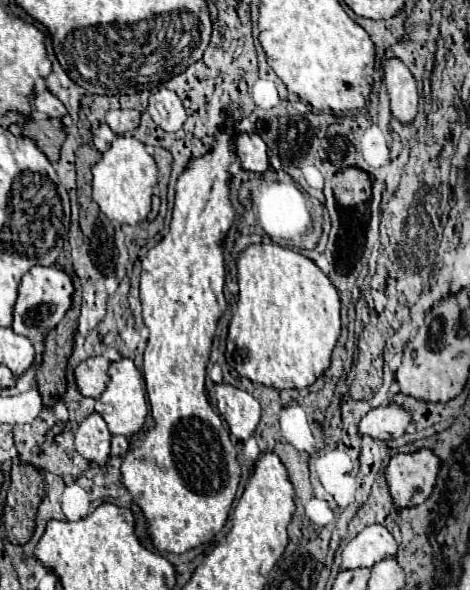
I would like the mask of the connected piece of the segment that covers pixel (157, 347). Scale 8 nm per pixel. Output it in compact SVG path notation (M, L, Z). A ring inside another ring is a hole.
M220 133L218 139L216 139L216 147L206 153L204 157L200 159L194 159L190 161L190 167L188 171L184 171L180 177L178 177L178 183L176 183L176 203L174 203L174 211L172 211L172 223L170 223L170 231L168 235L148 251L148 255L144 257L142 261L142 277L140 277L140 303L142 303L142 317L144 317L144 325L148 327L150 331L150 337L148 337L148 345L146 345L146 351L144 351L144 369L142 369L142 375L144 375L144 383L146 383L146 393L148 393L148 401L150 401L150 411L152 411L152 419L154 419L154 429L148 429L144 433L144 439L138 439L136 443L142 445L140 451L132 453L132 449L126 453L124 461L122 461L122 483L124 487L128 489L128 493L134 497L132 501L142 509L144 517L146 517L146 537L152 541L152 545L158 549L158 551L166 551L166 553L186 553L188 549L194 549L202 543L208 543L214 539L214 535L224 527L226 519L228 519L228 513L232 509L232 503L234 503L234 497L236 497L236 485L240 481L240 465L236 461L236 449L230 441L230 435L228 431L224 429L218 413L212 411L212 407L208 405L208 399L206 399L206 391L204 391L204 379L206 379L206 363L208 363L208 357L210 357L210 347L212 347L212 337L214 337L214 331L216 331L216 323L220 319L220 315L224 313L226 309L226 301L224 301L224 257L222 257L222 239L226 235L226 231L230 229L232 225L232 219L234 219L234 207L228 199L228 183L230 183L230 173L228 173L228 167L232 163L232 137L226 135L226 133Z

